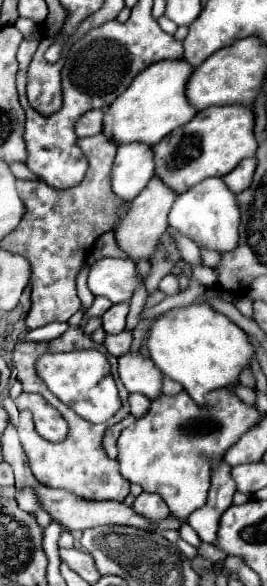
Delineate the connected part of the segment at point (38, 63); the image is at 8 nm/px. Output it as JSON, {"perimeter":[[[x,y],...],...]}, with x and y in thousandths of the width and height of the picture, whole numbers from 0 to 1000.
{"perimeter":[[[165,63],[150,72],[120,109],[105,116],[105,167],[112,181],[142,188],[157,198],[187,198],[232,184],[232,147],[228,119],[243,108],[243,96],[210,109],[172,106],[165,89],[187,75],[202,72],[202,63]]]}

